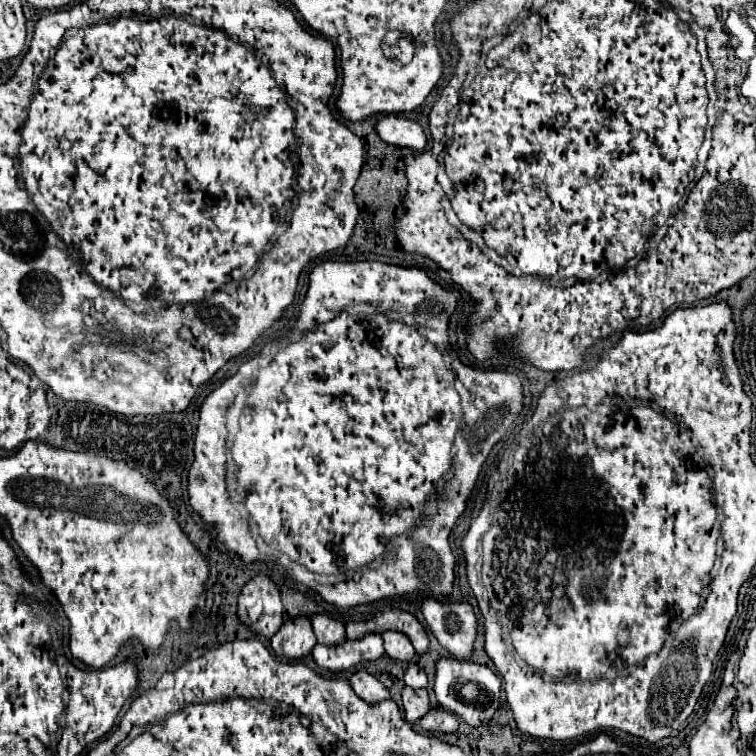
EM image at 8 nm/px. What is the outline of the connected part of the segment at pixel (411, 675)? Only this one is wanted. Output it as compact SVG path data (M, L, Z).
M411 665L411 667L405 671L405 683L407 683L409 687L413 687L413 689L417 689L417 687L427 687L427 675L425 675L425 671L423 671L421 667Z

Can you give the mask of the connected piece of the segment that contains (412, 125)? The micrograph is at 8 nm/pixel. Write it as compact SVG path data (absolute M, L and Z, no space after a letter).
M397 115L383 117L377 123L377 133L385 143L401 149L411 149L415 153L421 153L427 147L427 137L421 125L405 117L397 117Z

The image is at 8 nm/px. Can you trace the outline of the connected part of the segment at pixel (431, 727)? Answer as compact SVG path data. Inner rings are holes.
M431 709L425 719L421 719L421 727L425 731L431 731L431 733L441 733L441 735L451 735L451 733L457 733L459 729L459 721L457 717L447 711L447 709Z

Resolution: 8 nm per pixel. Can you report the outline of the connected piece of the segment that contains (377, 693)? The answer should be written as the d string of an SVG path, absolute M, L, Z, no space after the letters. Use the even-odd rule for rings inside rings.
M365 669L357 671L357 673L349 679L349 683L351 683L353 691L355 691L365 703L377 705L377 703L381 703L381 701L385 701L385 699L389 697L389 691L381 685L381 681L375 679L373 675L369 675Z

